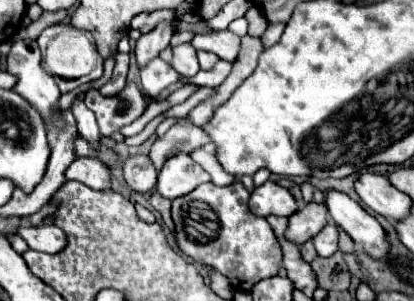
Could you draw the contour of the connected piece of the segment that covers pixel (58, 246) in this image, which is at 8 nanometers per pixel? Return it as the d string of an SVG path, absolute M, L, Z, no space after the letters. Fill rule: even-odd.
M42 222L38 226L18 228L18 234L28 242L28 246L32 250L38 250L38 252L56 254L58 250L62 250L66 246L64 232L54 224L44 224Z

